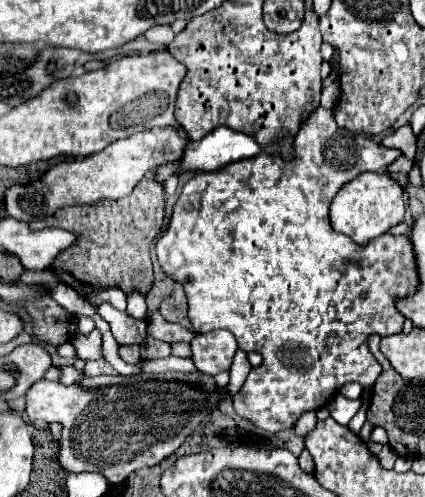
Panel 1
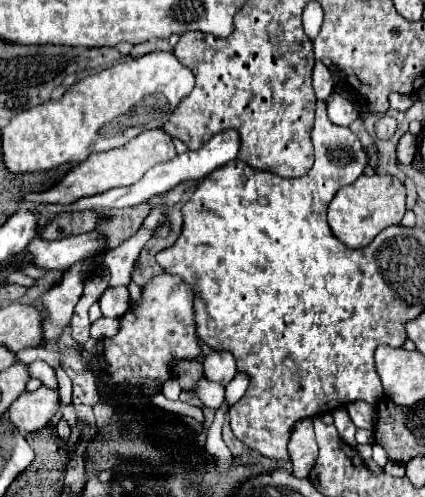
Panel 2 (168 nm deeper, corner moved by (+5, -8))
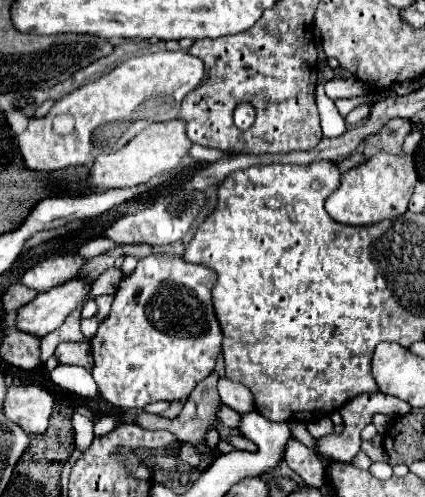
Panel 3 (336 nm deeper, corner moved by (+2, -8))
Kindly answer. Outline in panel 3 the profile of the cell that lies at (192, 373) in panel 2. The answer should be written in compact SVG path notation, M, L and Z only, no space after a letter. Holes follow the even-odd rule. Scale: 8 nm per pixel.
M211 372L205 380L201 380L201 382L197 384L197 388L191 392L191 396L187 398L187 402L185 402L181 414L179 414L177 418L173 418L173 420L169 420L169 418L153 418L153 414L145 414L145 412L137 412L137 416L135 416L137 424L141 424L143 428L149 428L149 430L169 430L169 432L173 432L181 442L191 442L191 444L203 454L203 460L201 460L201 464L199 464L199 470L207 470L209 464L213 462L215 452L217 452L217 448L211 448L211 446L205 444L205 434L207 434L207 430L209 430L209 428L219 428L219 424L221 424L221 420L217 418L217 412L219 412L219 408L223 406L223 402L221 402L219 392L217 392L217 380L219 380L219 374L217 374L217 372Z

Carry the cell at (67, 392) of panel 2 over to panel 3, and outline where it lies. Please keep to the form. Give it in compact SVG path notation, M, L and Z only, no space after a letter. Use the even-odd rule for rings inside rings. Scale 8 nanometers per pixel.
M75 412L73 428L75 428L75 450L85 452L93 442L93 422L89 422L85 416Z

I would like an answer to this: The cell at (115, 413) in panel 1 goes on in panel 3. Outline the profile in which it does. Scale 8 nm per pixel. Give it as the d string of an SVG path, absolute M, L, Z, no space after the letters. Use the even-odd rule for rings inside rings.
M39 384L9 386L3 402L5 416L19 424L27 434L43 434L49 425L55 399Z

